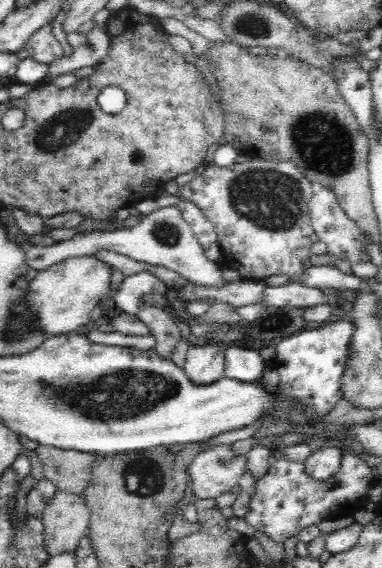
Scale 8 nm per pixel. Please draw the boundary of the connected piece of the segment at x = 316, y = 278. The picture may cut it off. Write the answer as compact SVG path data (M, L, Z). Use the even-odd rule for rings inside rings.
M322 265L312 266L301 276L301 283L311 288L347 288L357 290L365 281L352 274L345 274L337 267Z

